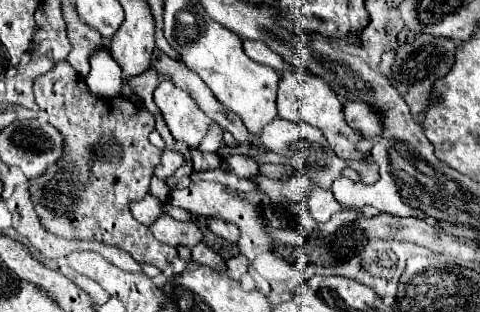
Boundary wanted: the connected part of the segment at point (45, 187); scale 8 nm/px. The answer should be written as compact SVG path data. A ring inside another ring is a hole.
M60 61L56 69L40 75L34 81L34 95L38 107L48 115L48 123L66 139L66 155L56 165L48 167L42 177L30 181L32 203L40 213L40 221L60 237L116 245L128 251L138 263L150 263L158 269L168 267L178 255L176 247L160 243L152 231L130 213L130 203L148 193L150 177L162 155L162 151L148 141L148 135L156 129L154 115L126 97L92 95L84 77L80 77L68 61ZM102 135L120 141L120 157L94 157L88 151L88 145L96 143Z

